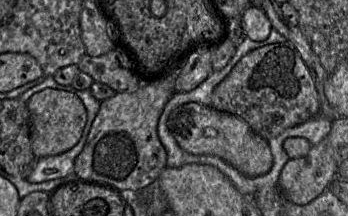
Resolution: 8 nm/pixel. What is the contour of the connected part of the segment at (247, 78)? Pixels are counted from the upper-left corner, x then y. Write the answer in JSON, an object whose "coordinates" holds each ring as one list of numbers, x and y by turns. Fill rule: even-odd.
{"coordinates":[[289,41,269,44,245,55,212,92,211,108,240,117,265,140,320,113,315,82,296,47]]}

